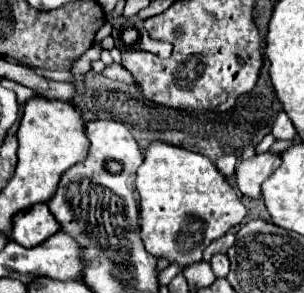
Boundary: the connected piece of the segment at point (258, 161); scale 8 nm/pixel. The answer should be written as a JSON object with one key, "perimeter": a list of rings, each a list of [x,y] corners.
{"perimeter":[[[268,152],[252,156],[250,160],[242,162],[236,168],[238,190],[248,198],[260,198],[262,182],[278,168],[278,164],[280,164],[280,156],[274,156]]]}

